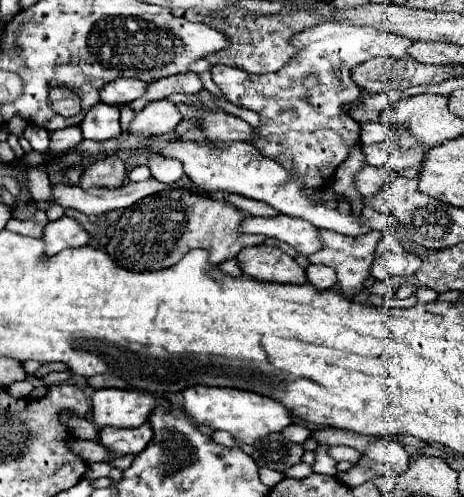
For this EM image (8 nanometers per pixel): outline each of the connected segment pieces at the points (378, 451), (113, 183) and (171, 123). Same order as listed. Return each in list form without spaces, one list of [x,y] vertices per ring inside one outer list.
[[[382,438],[376,440],[370,448],[370,458],[374,458],[376,462],[382,462],[386,466],[390,466],[394,472],[402,474],[408,468],[408,452],[394,440],[394,438]]]
[[[108,156],[108,160],[98,160],[96,164],[90,164],[84,170],[80,178],[80,186],[84,190],[90,190],[90,188],[116,190],[124,186],[124,178],[126,178],[124,162],[116,160],[116,156]]]
[[[156,100],[146,104],[144,110],[136,112],[130,132],[142,134],[142,136],[158,136],[174,130],[180,120],[182,120],[182,114],[174,102]]]

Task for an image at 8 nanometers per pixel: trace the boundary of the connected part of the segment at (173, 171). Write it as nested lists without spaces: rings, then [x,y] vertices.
[[[156,156],[156,160],[148,160],[148,168],[152,170],[152,178],[162,184],[174,184],[184,178],[184,170],[178,160],[164,160]]]

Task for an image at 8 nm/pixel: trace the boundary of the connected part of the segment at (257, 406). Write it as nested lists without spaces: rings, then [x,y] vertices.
[[[192,386],[192,388],[186,388],[182,396],[184,396],[184,410],[198,424],[204,424],[212,430],[226,430],[234,438],[242,440],[244,444],[254,444],[256,440],[262,440],[272,432],[282,432],[286,426],[294,422],[292,414],[288,412],[288,408],[284,408],[284,404],[250,390]]]

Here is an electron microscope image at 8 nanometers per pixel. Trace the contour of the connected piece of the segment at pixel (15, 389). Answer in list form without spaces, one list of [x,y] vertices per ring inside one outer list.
[[[30,380],[16,382],[16,384],[10,384],[10,386],[8,386],[8,392],[10,392],[14,398],[26,398],[32,390],[34,390],[34,384],[32,384]]]

